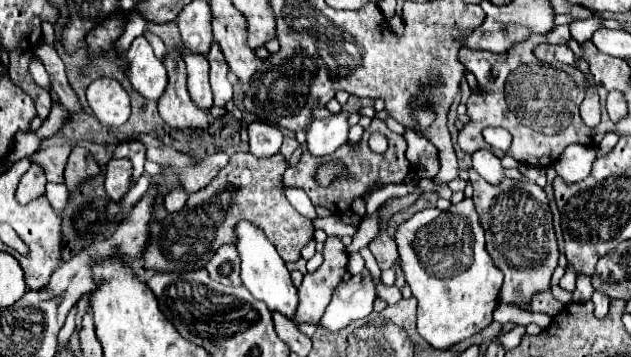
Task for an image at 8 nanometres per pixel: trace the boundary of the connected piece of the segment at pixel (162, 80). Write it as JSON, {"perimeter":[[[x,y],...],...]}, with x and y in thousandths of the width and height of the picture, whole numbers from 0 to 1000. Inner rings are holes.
{"perimeter":[[[220,101],[211,112],[208,134],[192,151],[189,162],[204,174],[204,190],[198,196],[211,246],[227,263],[233,280],[249,286],[261,246],[265,246],[265,196],[255,179],[255,168],[246,162],[239,123],[230,112],[230,101]]]}

